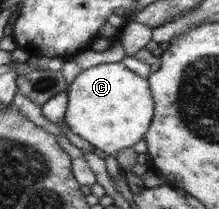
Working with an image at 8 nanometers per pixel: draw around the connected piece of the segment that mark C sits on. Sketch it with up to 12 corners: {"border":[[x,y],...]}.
{"border":[[121,62],[82,70],[64,121],[115,158],[154,118],[148,80]]}

